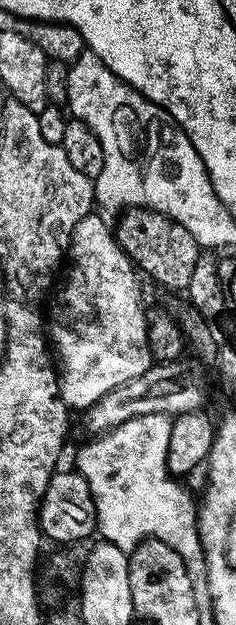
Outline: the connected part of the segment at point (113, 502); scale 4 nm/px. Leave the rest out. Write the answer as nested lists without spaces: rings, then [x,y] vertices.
[[[148,415],[123,421],[115,429],[90,438],[77,455],[75,470],[87,481],[97,510],[97,531],[107,543],[119,545],[127,553],[142,539],[168,540],[172,523],[177,526],[173,547],[185,558],[194,584],[205,583],[205,551],[197,531],[198,508],[184,482],[170,476],[167,453],[173,419],[167,415]]]

